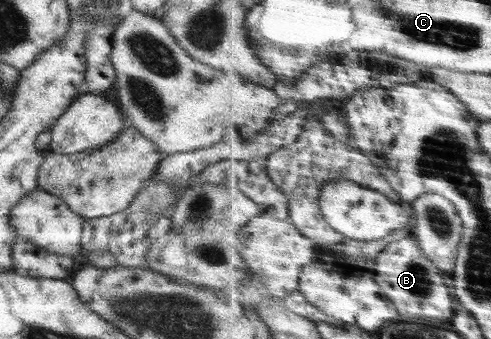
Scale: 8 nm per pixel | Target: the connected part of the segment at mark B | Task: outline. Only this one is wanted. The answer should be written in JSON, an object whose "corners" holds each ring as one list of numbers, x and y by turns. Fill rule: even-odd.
{"corners":[[409,234,401,240,391,242,378,254,373,276,380,288,397,304,405,320,413,318,453,318,455,316,455,298,447,286,441,270,427,258,419,239]]}

